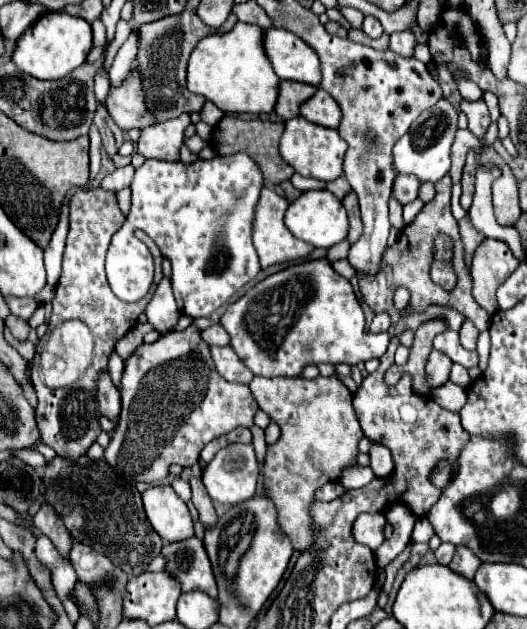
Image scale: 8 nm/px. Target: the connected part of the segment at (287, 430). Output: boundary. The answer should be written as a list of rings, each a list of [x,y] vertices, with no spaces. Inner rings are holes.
[[[335,374],[329,378],[317,376],[315,380],[305,380],[301,376],[255,376],[249,388],[259,408],[281,428],[281,438],[267,446],[263,462],[263,488],[277,508],[279,528],[289,536],[297,552],[305,552],[313,542],[309,504],[315,500],[315,490],[319,490],[325,482],[337,480],[345,466],[355,466],[357,444],[363,438],[363,432],[351,404],[353,396]]]

